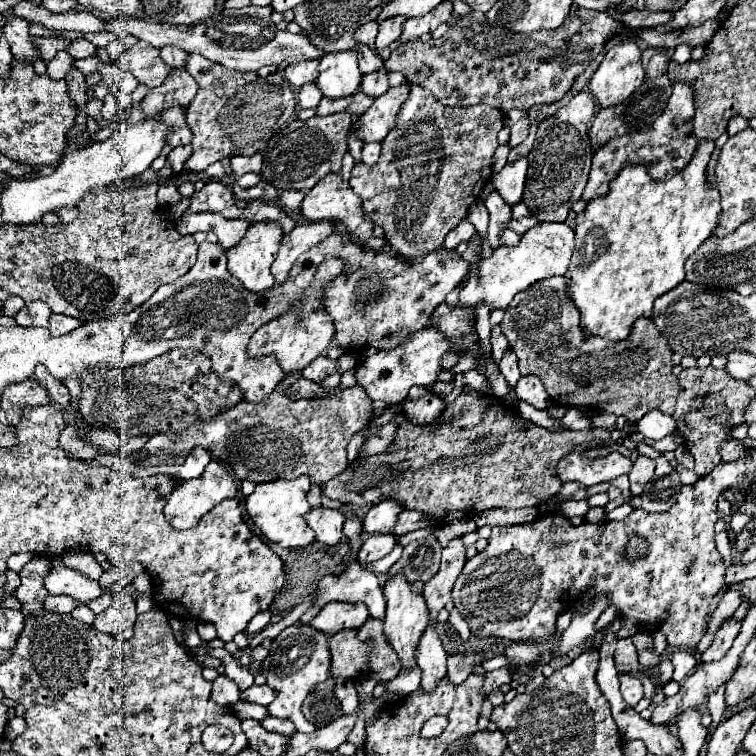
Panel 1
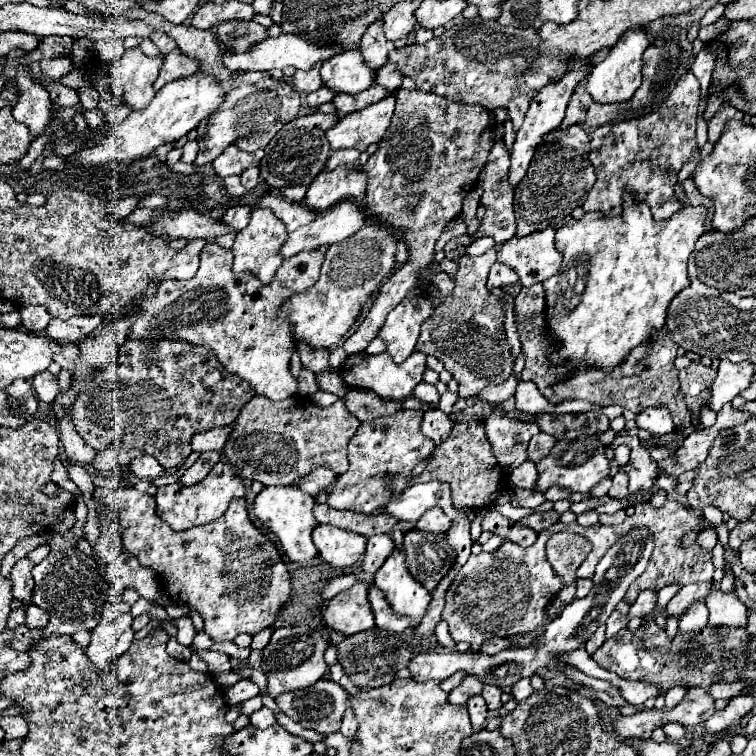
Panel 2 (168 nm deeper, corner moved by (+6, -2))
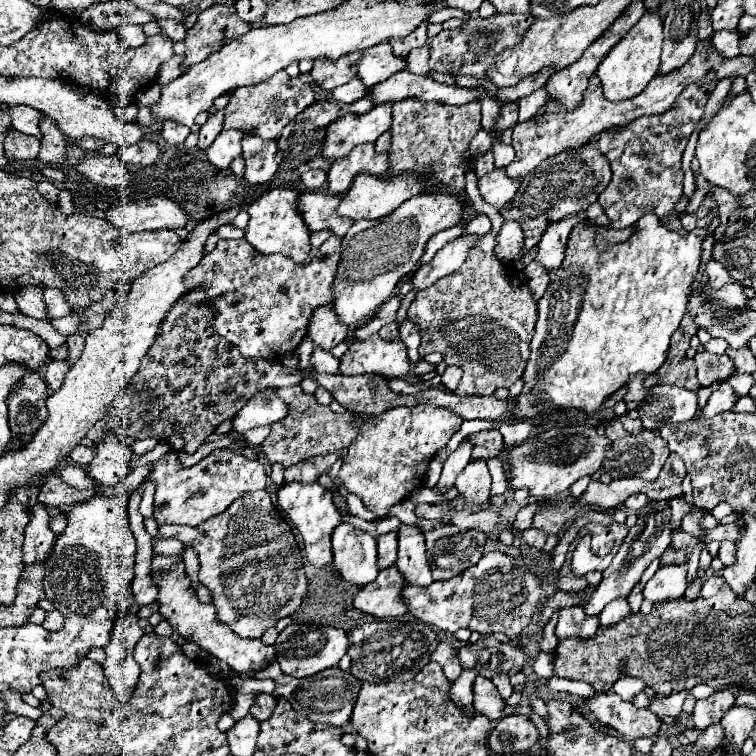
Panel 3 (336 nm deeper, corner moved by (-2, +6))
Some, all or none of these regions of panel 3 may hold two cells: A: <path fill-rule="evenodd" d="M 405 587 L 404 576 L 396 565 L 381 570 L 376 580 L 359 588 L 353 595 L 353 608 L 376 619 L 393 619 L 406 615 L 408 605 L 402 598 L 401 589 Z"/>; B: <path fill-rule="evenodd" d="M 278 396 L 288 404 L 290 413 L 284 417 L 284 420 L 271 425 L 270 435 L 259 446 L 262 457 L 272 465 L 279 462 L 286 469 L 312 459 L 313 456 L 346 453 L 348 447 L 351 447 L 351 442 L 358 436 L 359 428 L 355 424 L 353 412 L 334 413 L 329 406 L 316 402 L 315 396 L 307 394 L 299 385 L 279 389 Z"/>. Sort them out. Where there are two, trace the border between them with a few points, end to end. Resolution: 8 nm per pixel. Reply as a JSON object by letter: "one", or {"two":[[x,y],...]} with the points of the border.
{"A":"one","B":"one"}

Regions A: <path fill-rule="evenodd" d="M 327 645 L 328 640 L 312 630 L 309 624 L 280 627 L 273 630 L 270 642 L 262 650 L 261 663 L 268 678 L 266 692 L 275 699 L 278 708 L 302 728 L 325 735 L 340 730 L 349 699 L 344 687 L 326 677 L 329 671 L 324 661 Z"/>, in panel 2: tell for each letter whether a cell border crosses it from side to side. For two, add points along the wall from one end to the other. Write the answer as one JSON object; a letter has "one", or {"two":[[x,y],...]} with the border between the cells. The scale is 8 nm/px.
{"A":{"two":[[325,677],[323,676],[306,687],[281,693],[275,699]]}}

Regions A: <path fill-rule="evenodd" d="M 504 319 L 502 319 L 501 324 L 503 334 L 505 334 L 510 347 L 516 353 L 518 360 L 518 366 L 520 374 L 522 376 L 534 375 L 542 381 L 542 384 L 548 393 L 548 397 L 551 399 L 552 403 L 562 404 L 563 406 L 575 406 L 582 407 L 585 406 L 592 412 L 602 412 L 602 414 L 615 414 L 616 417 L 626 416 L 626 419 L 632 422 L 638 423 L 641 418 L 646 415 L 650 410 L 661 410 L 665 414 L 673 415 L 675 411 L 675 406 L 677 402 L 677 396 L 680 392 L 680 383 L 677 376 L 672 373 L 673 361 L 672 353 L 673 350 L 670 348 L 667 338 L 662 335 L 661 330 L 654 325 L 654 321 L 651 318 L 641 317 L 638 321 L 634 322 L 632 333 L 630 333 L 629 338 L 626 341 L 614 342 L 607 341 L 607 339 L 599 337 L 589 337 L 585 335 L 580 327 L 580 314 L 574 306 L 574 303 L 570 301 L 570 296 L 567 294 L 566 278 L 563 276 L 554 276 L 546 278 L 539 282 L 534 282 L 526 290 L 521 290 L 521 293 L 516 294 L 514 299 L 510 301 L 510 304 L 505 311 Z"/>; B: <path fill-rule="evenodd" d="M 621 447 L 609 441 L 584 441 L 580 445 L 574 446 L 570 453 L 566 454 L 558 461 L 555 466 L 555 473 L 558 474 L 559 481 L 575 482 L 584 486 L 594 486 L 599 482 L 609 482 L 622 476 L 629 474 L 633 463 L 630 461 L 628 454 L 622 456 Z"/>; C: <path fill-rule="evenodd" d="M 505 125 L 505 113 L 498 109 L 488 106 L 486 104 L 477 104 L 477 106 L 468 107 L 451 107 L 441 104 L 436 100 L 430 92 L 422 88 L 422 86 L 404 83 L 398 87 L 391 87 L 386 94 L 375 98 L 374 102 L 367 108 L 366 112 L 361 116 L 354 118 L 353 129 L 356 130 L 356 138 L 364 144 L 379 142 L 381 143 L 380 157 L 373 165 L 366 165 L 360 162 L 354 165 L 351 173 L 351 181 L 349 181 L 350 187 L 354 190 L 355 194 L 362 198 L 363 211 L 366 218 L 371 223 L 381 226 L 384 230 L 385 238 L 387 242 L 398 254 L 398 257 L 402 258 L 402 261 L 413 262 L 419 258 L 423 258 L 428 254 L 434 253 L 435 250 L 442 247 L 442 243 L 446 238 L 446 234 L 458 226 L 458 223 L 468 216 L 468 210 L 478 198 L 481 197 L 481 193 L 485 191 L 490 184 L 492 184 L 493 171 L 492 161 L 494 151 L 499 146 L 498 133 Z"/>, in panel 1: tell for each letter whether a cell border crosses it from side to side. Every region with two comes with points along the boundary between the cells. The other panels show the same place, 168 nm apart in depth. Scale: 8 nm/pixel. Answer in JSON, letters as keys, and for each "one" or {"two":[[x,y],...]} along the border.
{"A":"one","B":"one","C":{"two":[[409,84],[408,95],[397,112],[395,126],[381,140],[381,143]]}}

